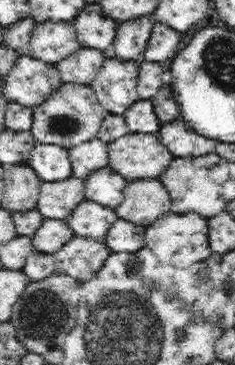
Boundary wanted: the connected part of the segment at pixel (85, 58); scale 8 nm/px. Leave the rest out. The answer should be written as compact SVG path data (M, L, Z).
M82 47L79 52L55 63L64 83L90 85L103 67L108 53Z

